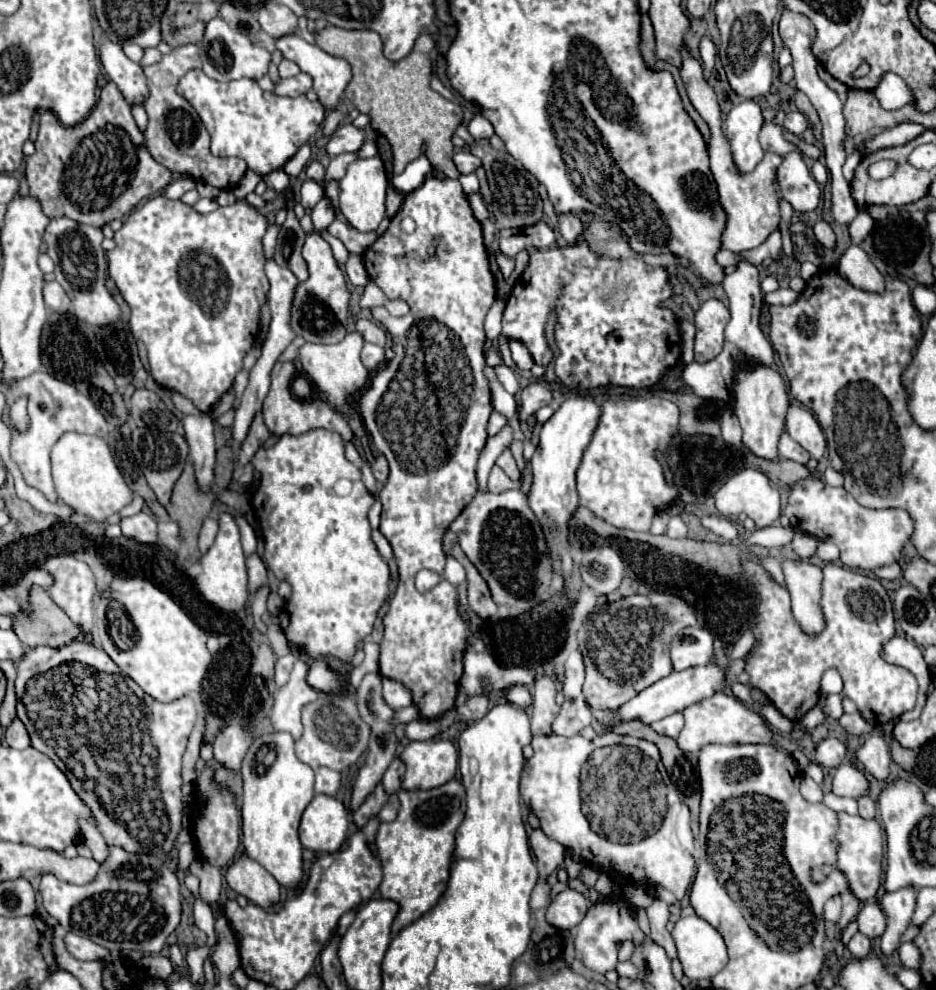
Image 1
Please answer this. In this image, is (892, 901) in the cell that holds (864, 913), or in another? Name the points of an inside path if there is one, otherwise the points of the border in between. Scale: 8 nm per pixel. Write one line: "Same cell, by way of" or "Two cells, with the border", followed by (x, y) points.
Two cells, with the border (878, 900), (887, 917), (886, 930), (878, 941)

